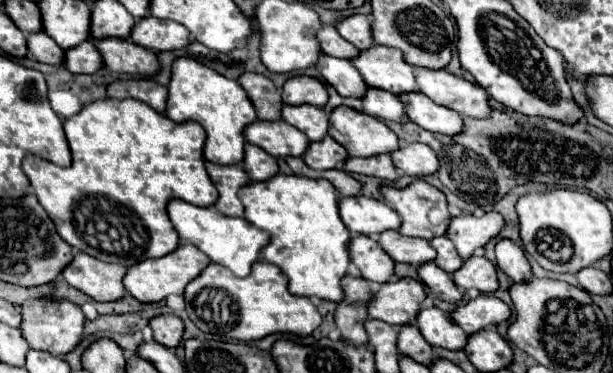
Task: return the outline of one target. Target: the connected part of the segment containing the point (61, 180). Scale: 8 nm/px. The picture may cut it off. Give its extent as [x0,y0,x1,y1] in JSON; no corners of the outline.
[23,98,217,268]

